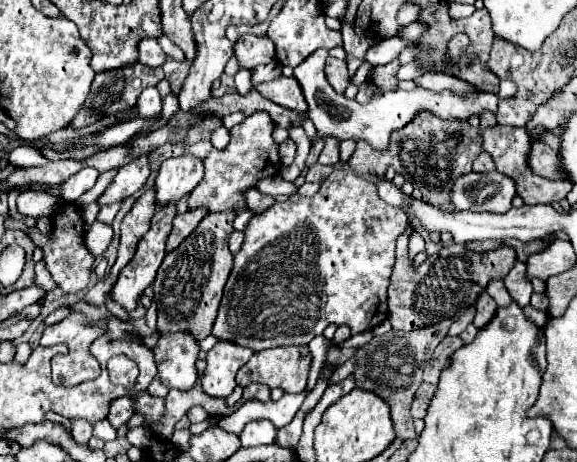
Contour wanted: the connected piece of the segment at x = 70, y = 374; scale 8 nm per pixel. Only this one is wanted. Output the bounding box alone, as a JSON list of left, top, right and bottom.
[41,311,107,385]

